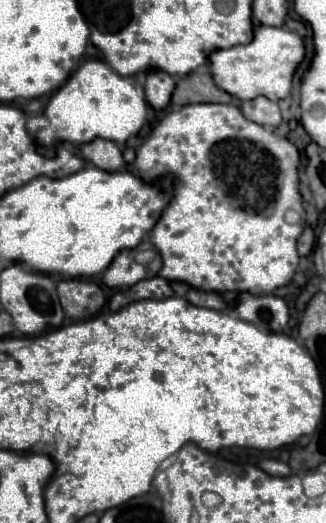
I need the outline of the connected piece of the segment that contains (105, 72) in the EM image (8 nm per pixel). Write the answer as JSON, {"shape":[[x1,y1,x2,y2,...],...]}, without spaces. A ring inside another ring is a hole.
{"shape":[[87,60,71,78,53,94,45,108,49,124,35,134,37,152,53,158,59,142,87,144,95,138,105,138,125,144,129,136,137,134,147,118,147,102,141,82,135,76,121,76,101,60]]}

